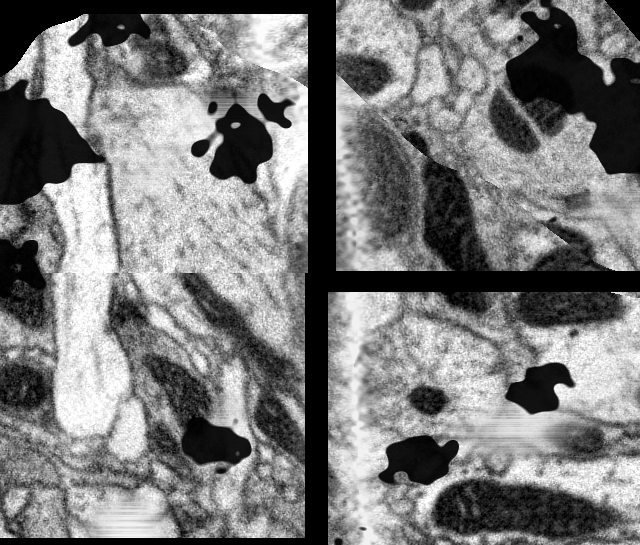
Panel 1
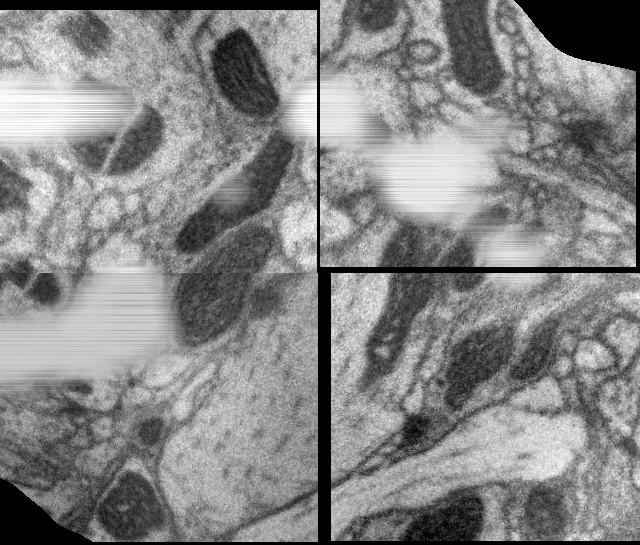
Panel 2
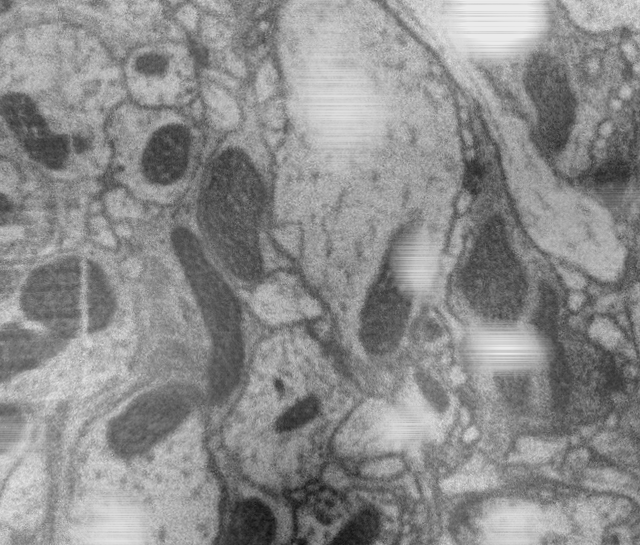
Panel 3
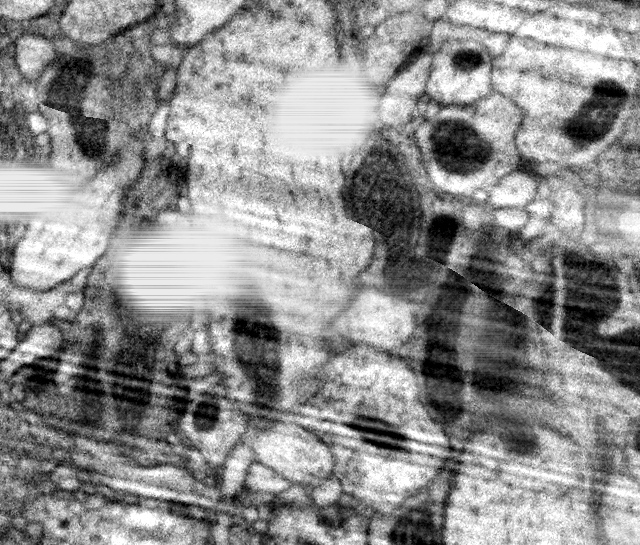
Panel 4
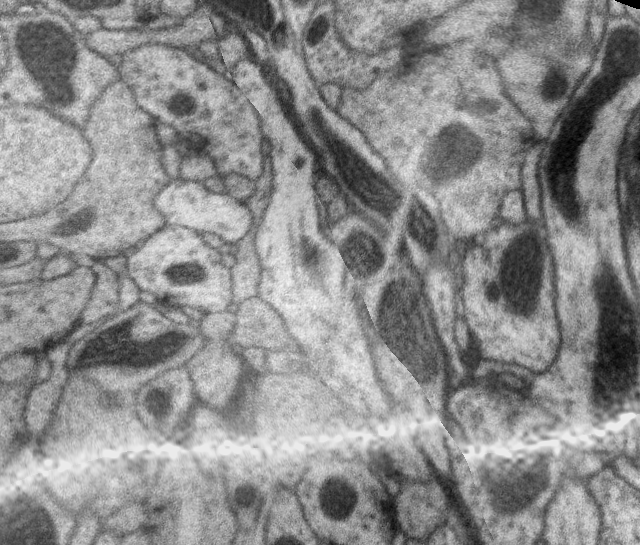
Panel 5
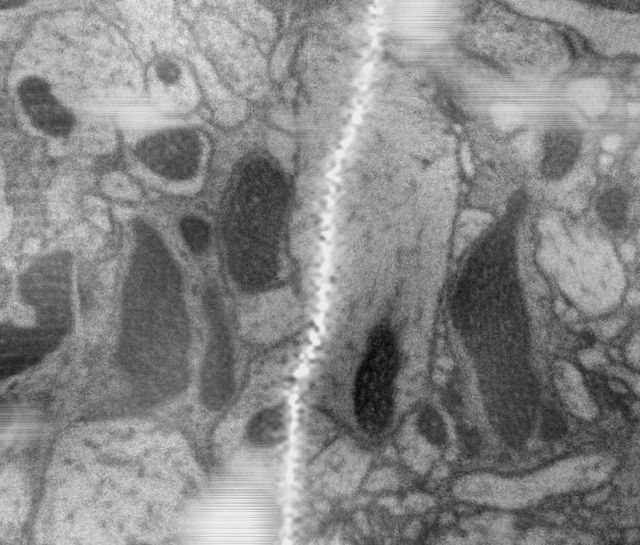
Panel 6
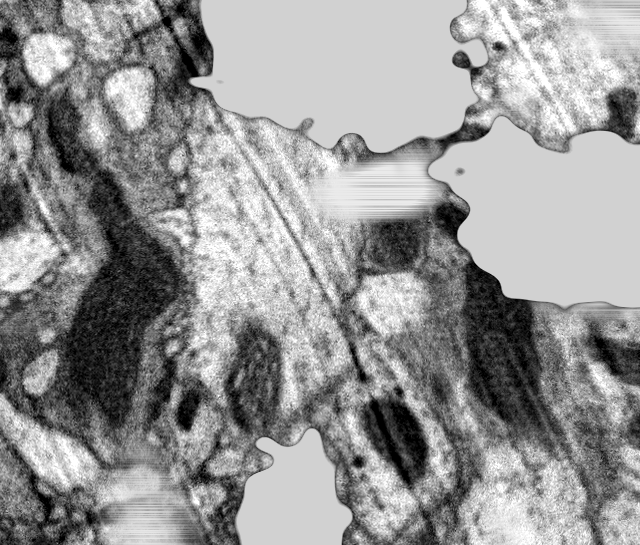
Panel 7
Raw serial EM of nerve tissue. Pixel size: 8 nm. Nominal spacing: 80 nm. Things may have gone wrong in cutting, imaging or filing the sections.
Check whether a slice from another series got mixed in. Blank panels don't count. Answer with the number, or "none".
5

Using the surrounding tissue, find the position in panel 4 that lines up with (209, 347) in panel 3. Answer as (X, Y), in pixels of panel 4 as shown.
(456, 363)

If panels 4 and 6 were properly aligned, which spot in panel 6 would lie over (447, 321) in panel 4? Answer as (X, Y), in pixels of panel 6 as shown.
(213, 316)

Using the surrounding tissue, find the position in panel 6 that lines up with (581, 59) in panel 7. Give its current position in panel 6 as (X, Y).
(72, 49)

